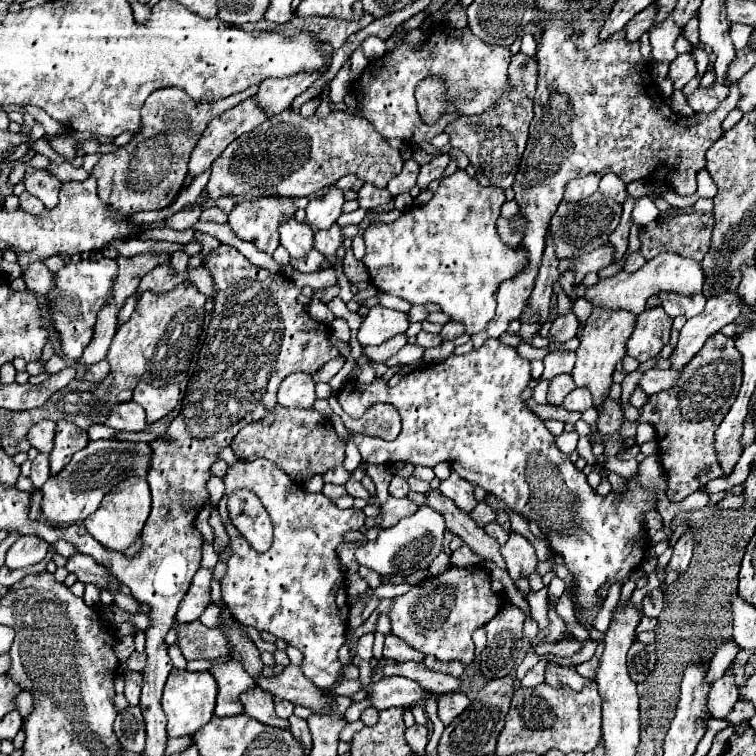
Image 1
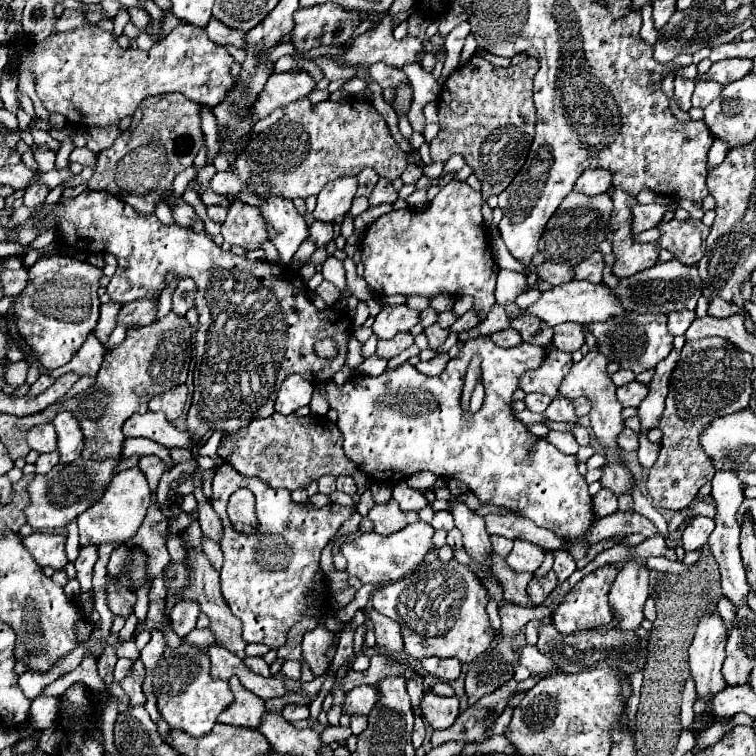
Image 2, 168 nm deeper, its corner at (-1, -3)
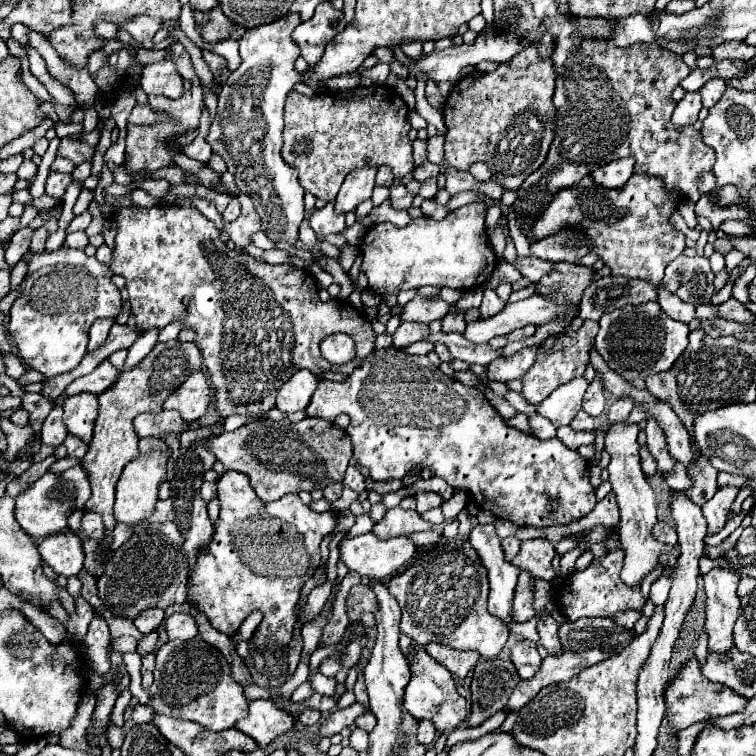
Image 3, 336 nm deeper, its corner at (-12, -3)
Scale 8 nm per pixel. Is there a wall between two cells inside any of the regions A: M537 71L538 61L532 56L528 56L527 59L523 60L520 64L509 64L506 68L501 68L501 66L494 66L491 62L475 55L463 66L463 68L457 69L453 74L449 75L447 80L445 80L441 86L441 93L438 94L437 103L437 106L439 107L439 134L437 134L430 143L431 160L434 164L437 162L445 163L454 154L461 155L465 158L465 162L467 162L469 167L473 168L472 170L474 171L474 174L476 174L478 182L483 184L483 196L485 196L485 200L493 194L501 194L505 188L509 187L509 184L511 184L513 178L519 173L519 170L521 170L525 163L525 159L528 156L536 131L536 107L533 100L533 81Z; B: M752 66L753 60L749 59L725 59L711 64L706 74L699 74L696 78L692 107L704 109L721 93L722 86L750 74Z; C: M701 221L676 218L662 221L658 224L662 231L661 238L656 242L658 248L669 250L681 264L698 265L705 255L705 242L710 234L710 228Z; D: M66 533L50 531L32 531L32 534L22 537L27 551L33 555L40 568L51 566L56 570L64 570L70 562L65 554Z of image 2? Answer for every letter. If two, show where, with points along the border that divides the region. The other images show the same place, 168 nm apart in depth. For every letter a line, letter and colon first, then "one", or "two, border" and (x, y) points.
A: one
B: two, border (696, 81), (713, 80), (722, 85)
C: one
D: one

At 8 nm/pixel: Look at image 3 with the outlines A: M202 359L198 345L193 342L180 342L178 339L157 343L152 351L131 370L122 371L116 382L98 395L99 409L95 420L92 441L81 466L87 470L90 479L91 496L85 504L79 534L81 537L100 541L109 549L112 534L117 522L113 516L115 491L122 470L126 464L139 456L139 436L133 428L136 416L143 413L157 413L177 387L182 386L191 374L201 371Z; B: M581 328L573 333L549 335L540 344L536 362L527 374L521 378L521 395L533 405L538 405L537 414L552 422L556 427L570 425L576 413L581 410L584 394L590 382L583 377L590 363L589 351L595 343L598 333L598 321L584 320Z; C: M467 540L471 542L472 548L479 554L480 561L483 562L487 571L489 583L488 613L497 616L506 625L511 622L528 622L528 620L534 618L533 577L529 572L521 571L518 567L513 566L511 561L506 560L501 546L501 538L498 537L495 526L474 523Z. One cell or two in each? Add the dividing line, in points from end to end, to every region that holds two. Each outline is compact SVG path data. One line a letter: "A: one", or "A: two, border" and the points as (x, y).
A: two, border (85, 511), (90, 510), (100, 515), (104, 525), (104, 536), (100, 541)
B: two, border (582, 377), (573, 377), (559, 385), (537, 404)
C: two, border (520, 570), (510, 610), (510, 616), (513, 621)

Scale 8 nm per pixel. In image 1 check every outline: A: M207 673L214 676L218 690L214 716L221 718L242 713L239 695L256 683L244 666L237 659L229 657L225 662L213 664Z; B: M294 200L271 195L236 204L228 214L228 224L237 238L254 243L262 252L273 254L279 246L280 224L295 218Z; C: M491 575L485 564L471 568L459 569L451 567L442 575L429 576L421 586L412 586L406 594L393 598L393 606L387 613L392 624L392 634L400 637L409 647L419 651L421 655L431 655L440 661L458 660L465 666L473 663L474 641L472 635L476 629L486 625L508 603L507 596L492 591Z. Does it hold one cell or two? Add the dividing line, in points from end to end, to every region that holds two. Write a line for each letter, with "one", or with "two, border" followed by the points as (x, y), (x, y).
A: one
B: one
C: one

